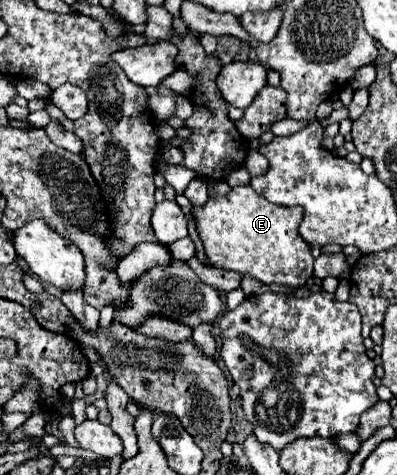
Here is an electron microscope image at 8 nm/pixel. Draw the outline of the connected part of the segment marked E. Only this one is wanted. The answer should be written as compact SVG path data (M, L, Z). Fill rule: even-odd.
M240 185L230 187L228 195L208 193L208 201L202 207L192 207L190 215L212 265L238 273L250 273L262 283L290 287L302 287L306 285L306 279L312 277L314 257L308 243L298 233L302 207L274 205L258 195L250 185Z

